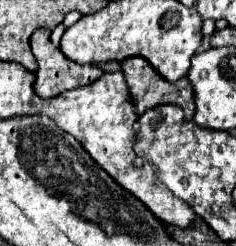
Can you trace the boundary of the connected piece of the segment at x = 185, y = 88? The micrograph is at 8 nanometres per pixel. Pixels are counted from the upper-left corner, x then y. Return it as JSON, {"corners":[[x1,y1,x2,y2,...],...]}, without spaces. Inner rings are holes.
{"corners":[[141,56,123,60,121,68,139,114,159,104,177,104,185,110,185,120,195,116,195,94,187,78,179,82,165,82,163,76,159,76]]}

